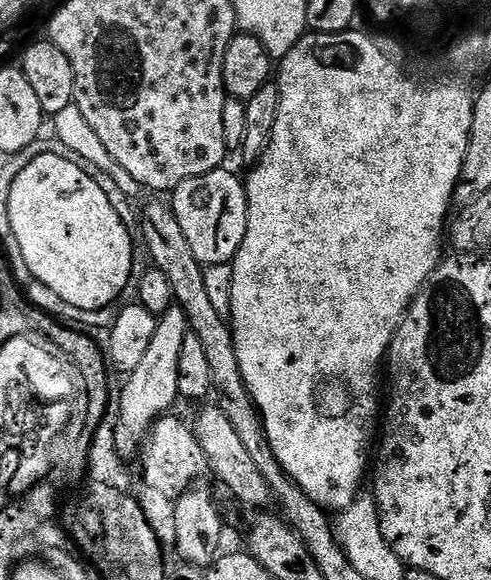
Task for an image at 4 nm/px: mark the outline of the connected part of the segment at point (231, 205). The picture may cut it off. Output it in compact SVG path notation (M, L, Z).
M227 168L210 170L184 180L172 191L172 207L180 229L192 250L192 256L203 267L233 263L242 249L248 228L248 200L243 179Z

